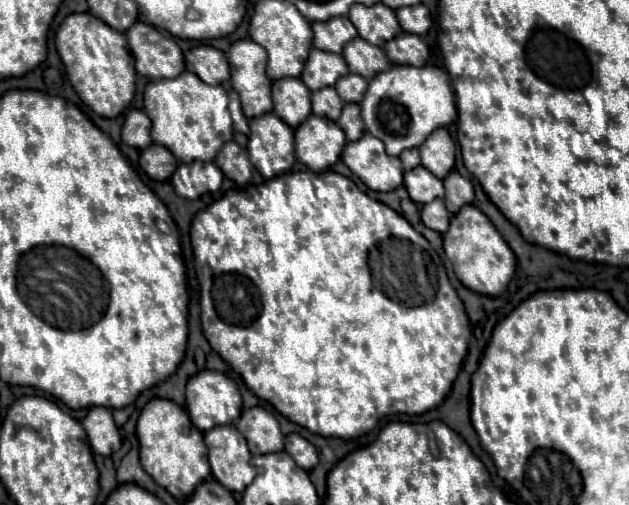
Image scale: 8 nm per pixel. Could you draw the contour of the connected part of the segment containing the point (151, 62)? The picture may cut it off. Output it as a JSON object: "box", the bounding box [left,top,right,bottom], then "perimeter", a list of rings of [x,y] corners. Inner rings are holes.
{"box":[127,22,185,78],"perimeter":[[[135,22],[127,32],[127,42],[135,56],[135,70],[147,78],[179,76],[185,70],[181,48],[165,30]]]}

